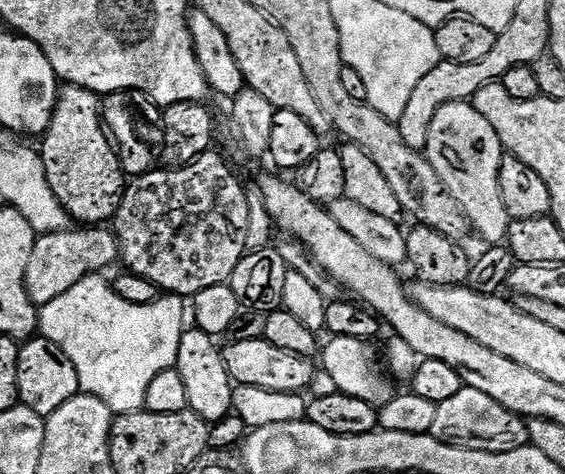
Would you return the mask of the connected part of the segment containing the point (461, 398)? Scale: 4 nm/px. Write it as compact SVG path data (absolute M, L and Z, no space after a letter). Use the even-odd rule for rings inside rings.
M463 388L455 396L451 396L451 400L437 403L435 424L431 433L434 438L449 442L452 446L487 452L515 452L515 448L530 445L526 419L512 414L510 410L491 400L491 396L468 388Z

